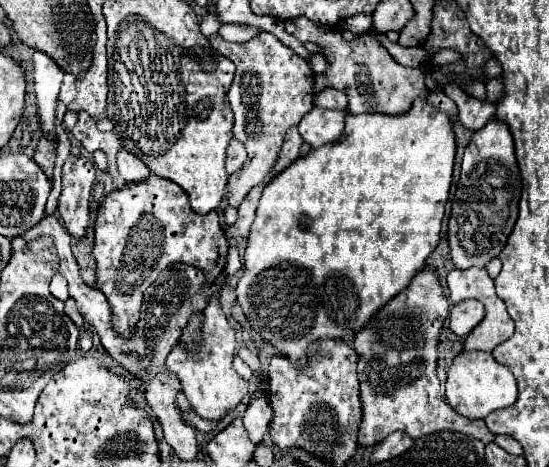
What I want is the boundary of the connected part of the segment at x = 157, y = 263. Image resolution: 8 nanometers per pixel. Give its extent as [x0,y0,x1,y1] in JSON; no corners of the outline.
[92,174,228,336]

